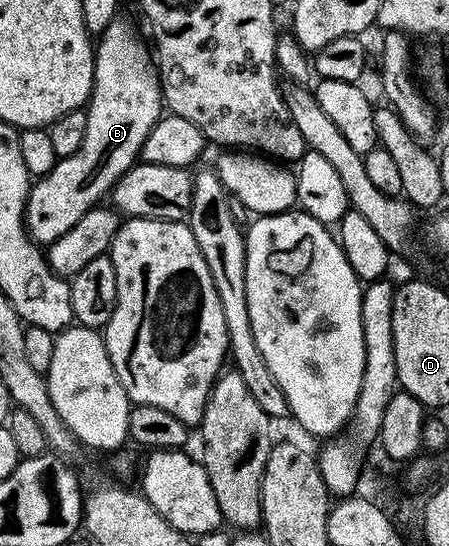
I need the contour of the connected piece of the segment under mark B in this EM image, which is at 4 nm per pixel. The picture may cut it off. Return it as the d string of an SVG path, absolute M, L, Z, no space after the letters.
M117 19L113 23L109 23L109 27L105 27L103 33L98 34L97 44L95 45L95 70L93 71L93 87L91 88L91 99L86 106L87 122L85 123L85 139L81 139L81 147L77 147L77 151L73 151L73 155L61 157L56 160L54 167L43 177L38 178L32 184L31 190L27 192L27 212L25 214L25 224L27 227L27 235L40 247L52 245L57 239L61 239L61 235L65 235L65 231L69 231L69 227L73 227L73 223L77 223L77 219L81 219L81 215L85 215L85 211L96 208L100 204L102 197L106 198L114 189L116 183L121 179L121 175L125 175L125 171L129 171L140 160L143 144L145 139L149 139L149 131L153 131L153 127L159 121L161 114L164 112L163 90L159 83L159 75L157 72L156 62L153 60L152 50L135 34L135 29L129 22L124 19Z

